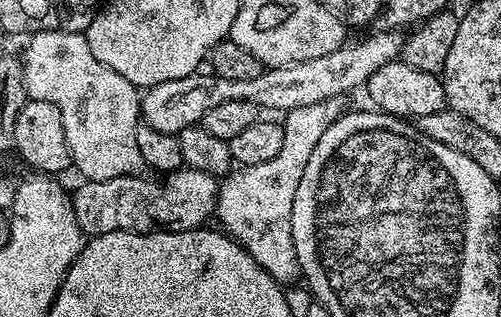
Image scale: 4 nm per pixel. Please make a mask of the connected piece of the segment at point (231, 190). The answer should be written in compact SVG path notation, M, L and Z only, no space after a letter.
M337 95L328 97L328 101L316 101L316 105L304 105L285 112L282 123L284 145L280 145L280 153L276 153L272 161L263 161L260 165L251 167L238 167L218 184L216 219L222 222L221 230L235 243L239 243L277 283L289 285L299 282L302 270L296 257L296 247L292 245L292 201L296 197L296 185L300 177L304 177L304 169L308 166L308 157L312 157L312 149L316 149L316 141L320 141L326 130L344 114L347 110L346 102L343 96Z

